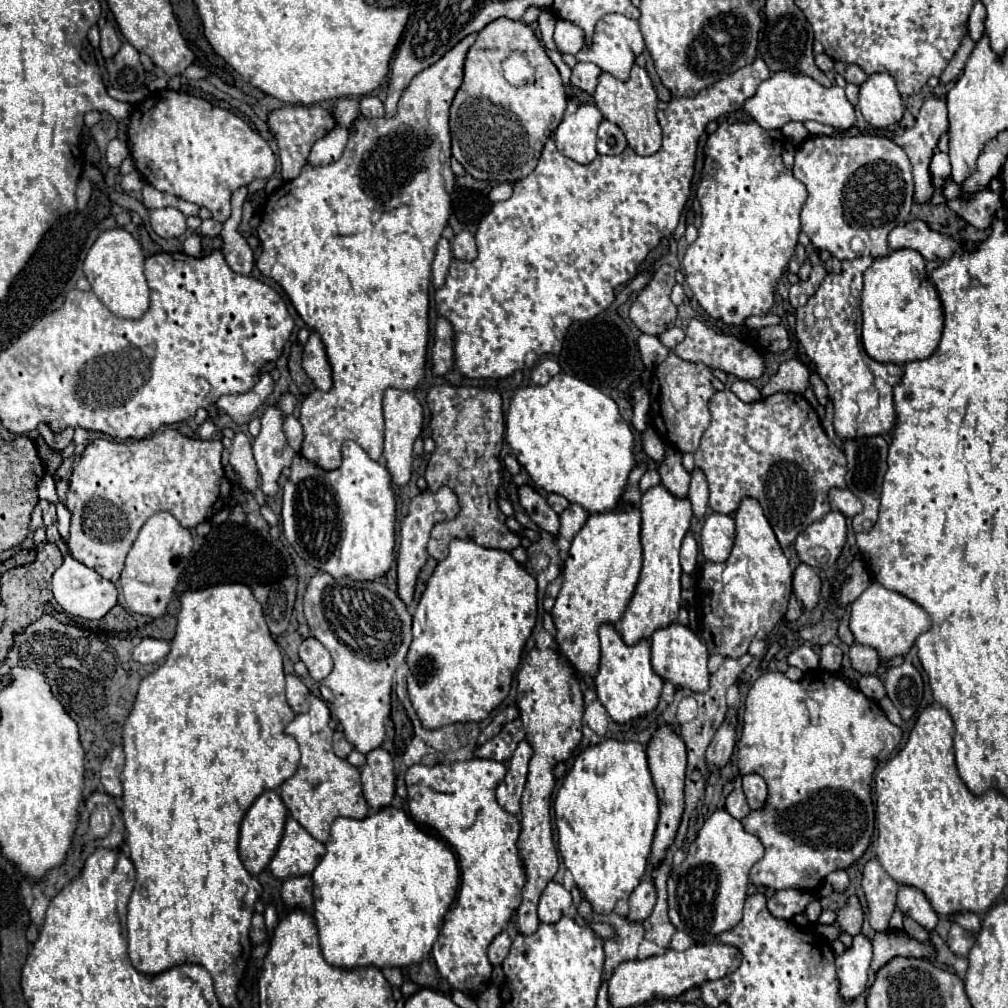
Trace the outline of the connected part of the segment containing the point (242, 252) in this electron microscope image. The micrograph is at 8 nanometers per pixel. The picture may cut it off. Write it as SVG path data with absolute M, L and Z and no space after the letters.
M240 187L232 193L232 215L222 225L222 233L220 233L224 259L226 259L228 267L240 275L250 275L250 271L254 267L252 249L248 247L246 239L238 233L238 225L242 219L242 205L246 201L246 195L248 195L246 187Z

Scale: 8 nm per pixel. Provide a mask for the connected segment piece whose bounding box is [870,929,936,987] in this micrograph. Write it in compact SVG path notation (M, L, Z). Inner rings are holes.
M890 929L876 933L872 939L874 945L874 959L870 965L870 987L880 967L884 967L894 957L914 957L914 959L936 959L936 947L932 941L920 943L912 939L902 929Z

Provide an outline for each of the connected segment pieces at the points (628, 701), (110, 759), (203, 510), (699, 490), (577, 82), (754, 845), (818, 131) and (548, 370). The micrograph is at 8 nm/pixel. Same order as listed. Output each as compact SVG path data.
M602 623L600 647L602 647L602 655L600 655L598 673L594 677L594 685L596 685L598 699L606 707L608 715L616 723L626 723L634 717L650 713L658 705L662 685L664 685L664 679L652 667L650 643L642 639L636 645L626 645L612 623Z
M114 747L112 753L104 759L102 763L102 785L104 785L104 791L112 797L118 797L122 795L122 785L120 785L120 773L122 773L122 767L124 767L124 751L122 747Z
M168 427L132 443L110 439L88 443L72 469L66 497L66 507L72 511L68 543L72 557L116 583L124 559L150 515L168 511L188 529L208 521L230 501L232 491L222 467L222 449L218 439L190 439Z
M694 467L694 471L692 471L692 483L690 483L688 499L692 501L694 517L702 519L706 509L708 509L708 483L706 483L704 473L698 467Z
M576 63L576 67L572 69L572 85L586 91L586 93L594 93L598 75L600 75L598 65L594 65L594 63Z
M726 809L714 811L690 845L686 859L676 869L680 881L668 881L668 915L672 925L694 941L710 941L738 925L748 893L748 873L762 857L762 841L750 835L740 819L732 817Z
M806 121L804 127L806 127L812 135L834 135L834 133L838 133L836 129L832 129L832 127L824 127L824 125L816 123L816 121Z
M544 359L544 361L540 361L540 363L532 369L532 381L534 381L536 385L544 385L544 383L548 383L558 371L560 371L560 365L558 365L556 361Z

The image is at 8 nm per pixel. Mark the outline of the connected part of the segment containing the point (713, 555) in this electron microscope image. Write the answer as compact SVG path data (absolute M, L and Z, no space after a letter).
M712 513L706 519L702 527L702 537L700 537L704 559L712 563L726 563L734 545L734 535L736 535L734 519L730 515Z

